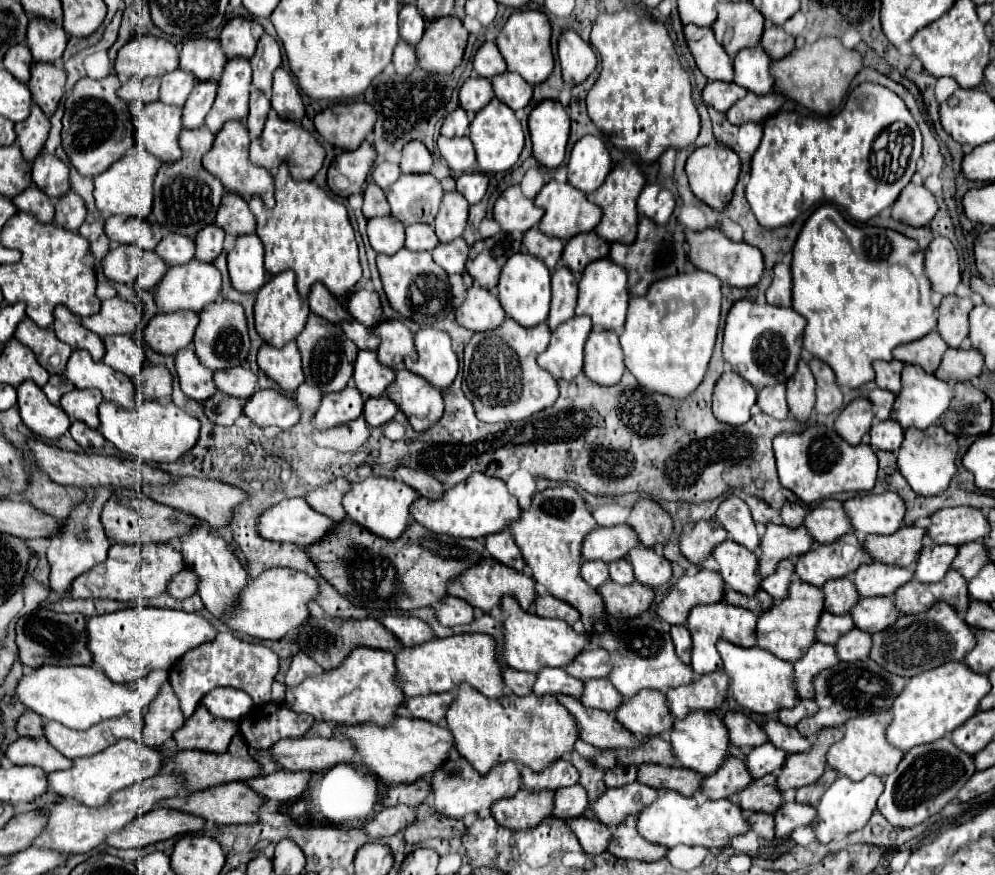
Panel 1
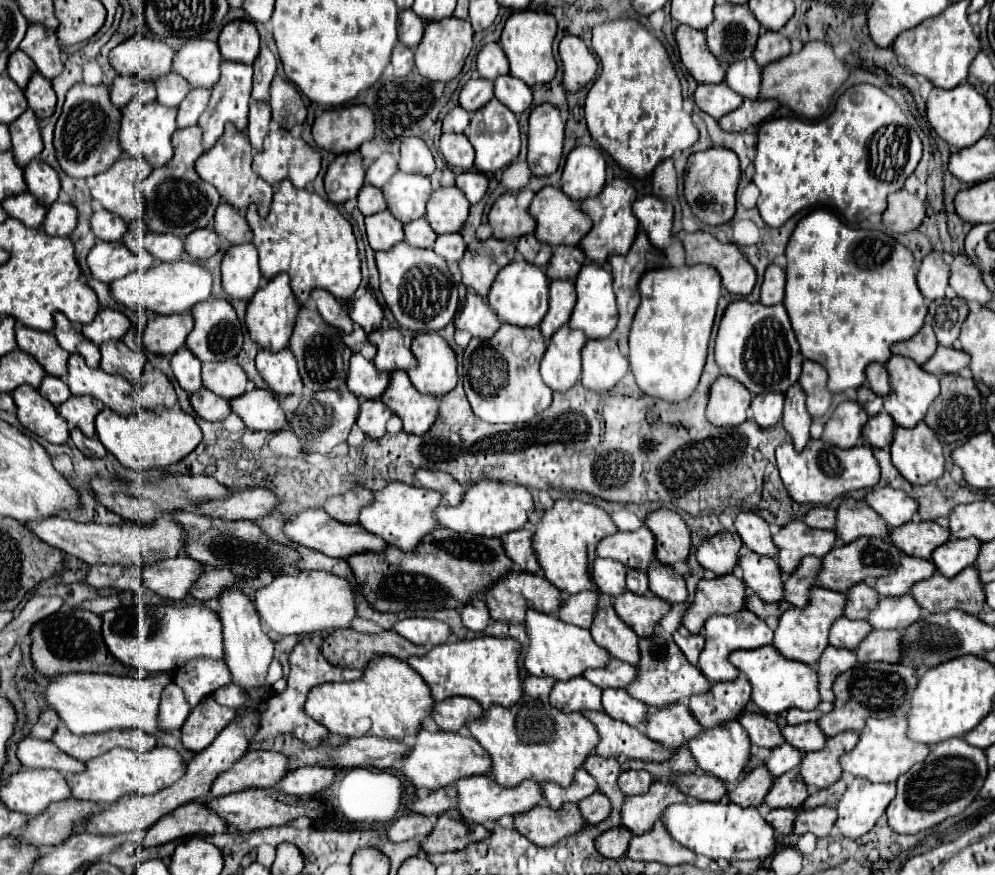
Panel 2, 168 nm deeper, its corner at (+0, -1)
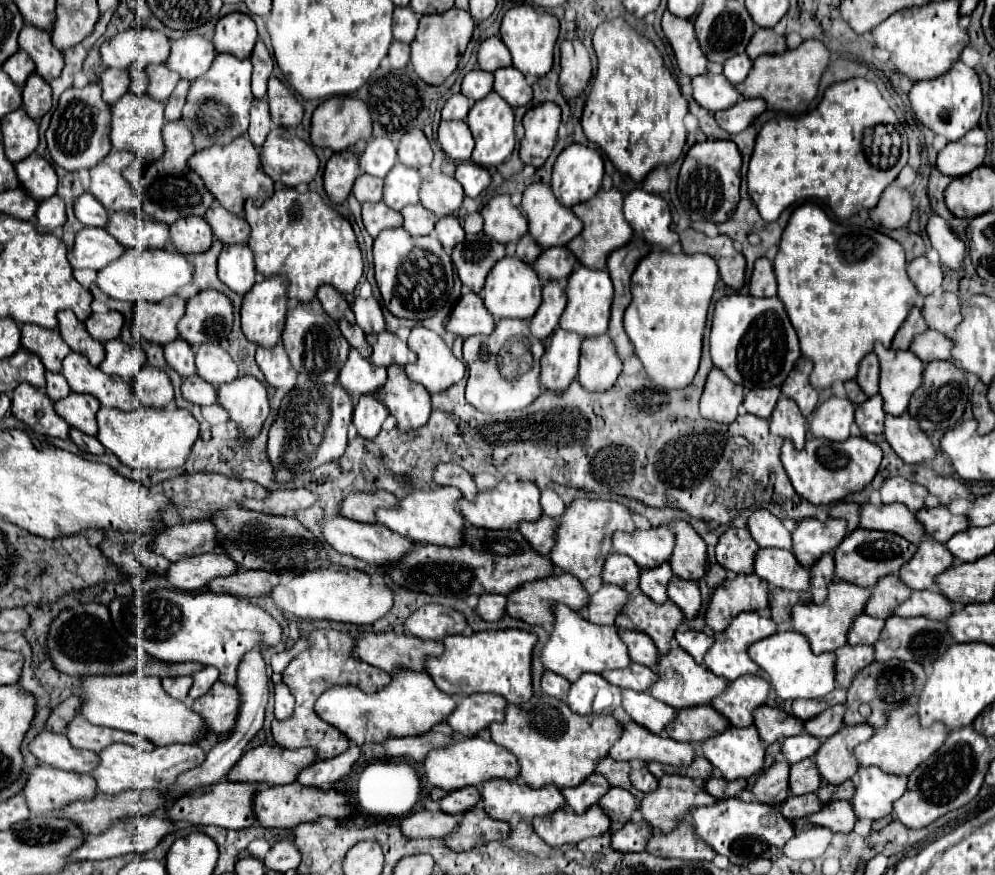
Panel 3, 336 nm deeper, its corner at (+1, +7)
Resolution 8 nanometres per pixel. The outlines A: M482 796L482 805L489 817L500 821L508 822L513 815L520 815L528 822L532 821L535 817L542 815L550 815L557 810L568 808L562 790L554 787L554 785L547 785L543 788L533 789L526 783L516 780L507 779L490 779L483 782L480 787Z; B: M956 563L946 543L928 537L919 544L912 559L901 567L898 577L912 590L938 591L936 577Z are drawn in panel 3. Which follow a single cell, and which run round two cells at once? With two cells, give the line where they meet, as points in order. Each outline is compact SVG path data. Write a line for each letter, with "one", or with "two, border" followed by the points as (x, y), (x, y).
A: one
B: one

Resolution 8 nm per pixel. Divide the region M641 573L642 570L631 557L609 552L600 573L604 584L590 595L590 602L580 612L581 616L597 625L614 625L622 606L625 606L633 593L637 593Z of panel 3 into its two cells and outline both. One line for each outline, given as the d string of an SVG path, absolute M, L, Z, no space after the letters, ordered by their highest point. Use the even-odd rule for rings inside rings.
M609 552L600 577L605 585L617 585L629 594L637 593L642 570L631 557L617 552Z
M603 584L600 590L590 595L589 604L580 614L585 620L597 625L614 625L622 606L625 606L631 597L632 594L622 587Z

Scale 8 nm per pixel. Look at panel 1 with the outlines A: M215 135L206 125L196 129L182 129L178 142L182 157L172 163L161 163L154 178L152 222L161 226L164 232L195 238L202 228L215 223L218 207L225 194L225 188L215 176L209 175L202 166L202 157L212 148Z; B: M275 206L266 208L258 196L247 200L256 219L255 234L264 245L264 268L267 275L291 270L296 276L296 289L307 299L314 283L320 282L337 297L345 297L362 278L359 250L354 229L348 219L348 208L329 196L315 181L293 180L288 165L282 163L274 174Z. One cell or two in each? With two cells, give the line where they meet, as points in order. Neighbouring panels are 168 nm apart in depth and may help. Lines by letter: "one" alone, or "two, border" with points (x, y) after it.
A: one
B: one

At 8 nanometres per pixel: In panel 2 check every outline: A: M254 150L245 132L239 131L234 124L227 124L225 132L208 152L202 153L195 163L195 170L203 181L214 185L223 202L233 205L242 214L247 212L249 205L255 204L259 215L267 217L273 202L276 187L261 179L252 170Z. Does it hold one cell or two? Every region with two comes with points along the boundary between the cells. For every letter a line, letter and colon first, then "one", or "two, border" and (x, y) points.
A: one

